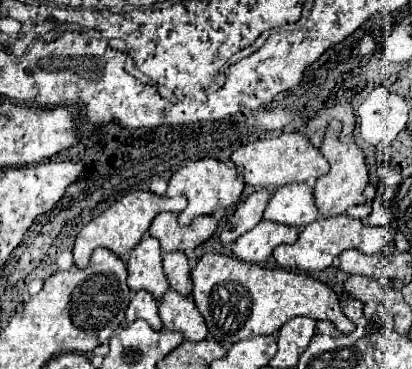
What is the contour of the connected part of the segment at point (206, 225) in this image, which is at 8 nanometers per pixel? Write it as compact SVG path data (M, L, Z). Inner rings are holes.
M162 212L152 220L148 234L160 242L162 252L184 252L206 242L214 234L216 226L218 226L216 218L202 216L196 218L190 226L182 228L178 226L176 214Z

